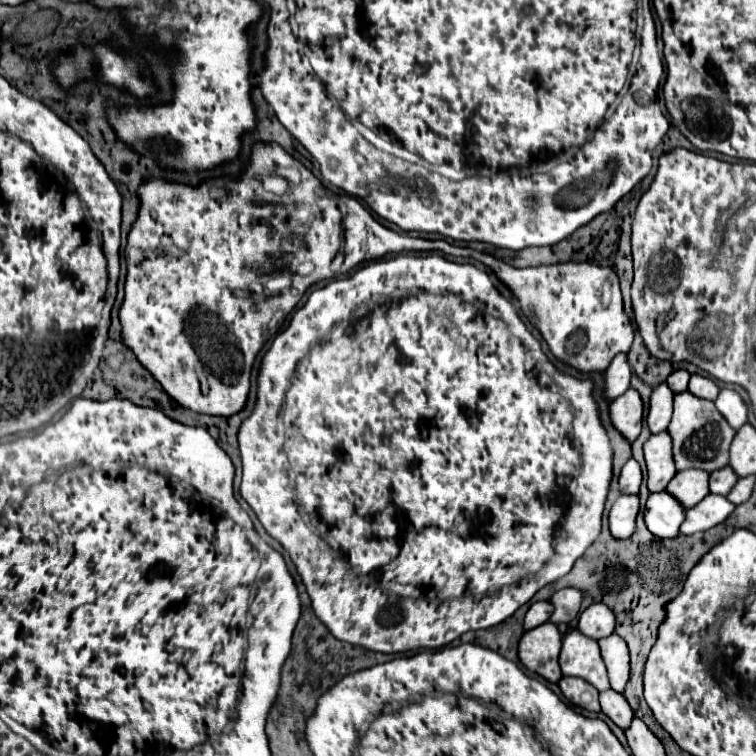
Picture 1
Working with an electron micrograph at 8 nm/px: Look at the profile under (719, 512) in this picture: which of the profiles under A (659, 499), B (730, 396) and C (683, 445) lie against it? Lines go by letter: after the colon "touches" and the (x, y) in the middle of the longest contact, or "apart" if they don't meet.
A: touches (682, 522)
B: apart
C: apart

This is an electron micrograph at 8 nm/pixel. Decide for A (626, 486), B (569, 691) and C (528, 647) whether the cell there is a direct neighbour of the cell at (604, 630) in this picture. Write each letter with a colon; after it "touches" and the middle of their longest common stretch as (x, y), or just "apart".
A: apart
B: apart
C: apart

